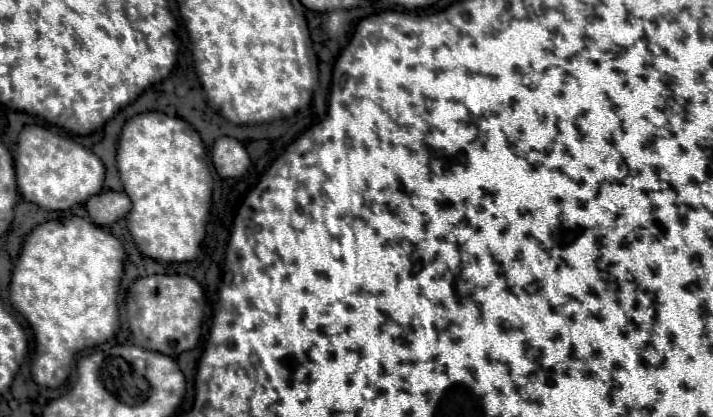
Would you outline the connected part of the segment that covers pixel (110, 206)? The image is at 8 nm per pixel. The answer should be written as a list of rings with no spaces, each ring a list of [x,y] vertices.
[[[106,189],[98,193],[96,197],[90,197],[86,203],[88,215],[96,225],[112,225],[118,219],[122,219],[130,211],[130,199],[124,191],[112,191]]]

